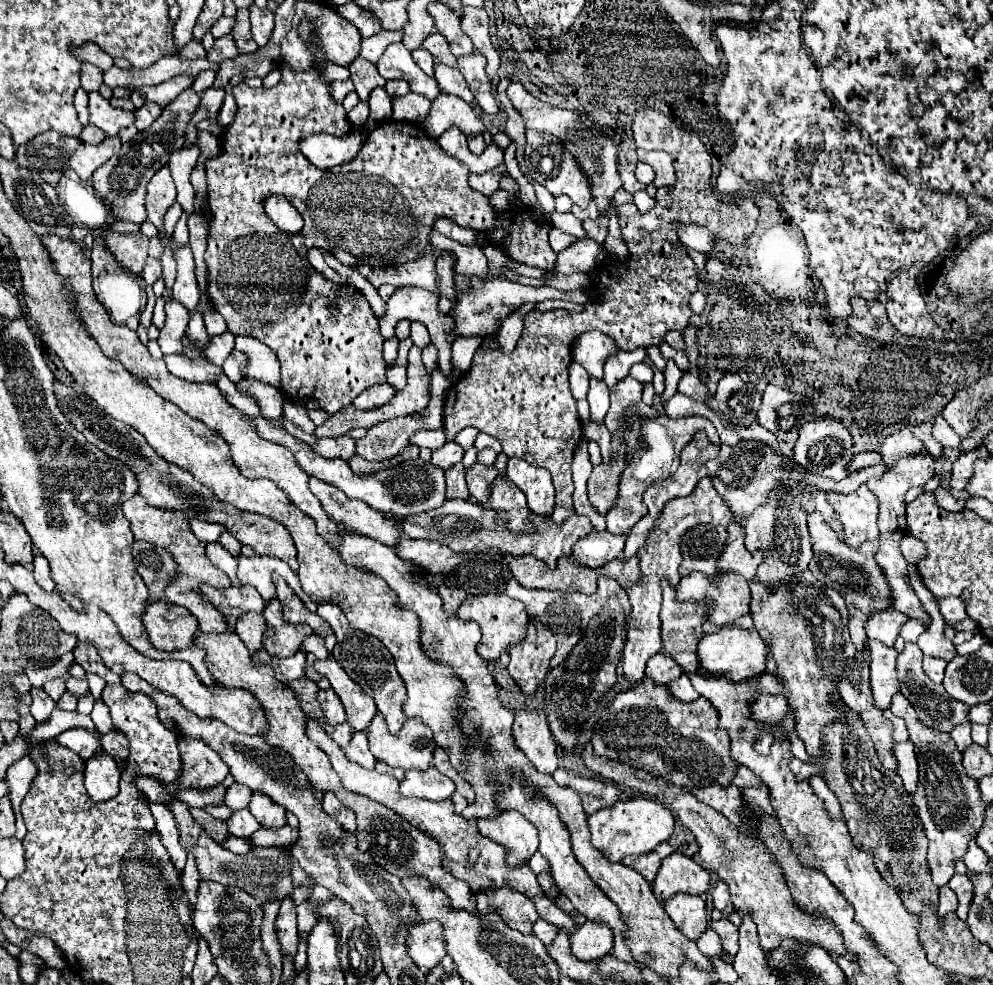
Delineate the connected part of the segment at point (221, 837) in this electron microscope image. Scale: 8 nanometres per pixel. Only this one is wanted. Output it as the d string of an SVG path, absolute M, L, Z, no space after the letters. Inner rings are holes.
M191 808L191 816L203 826L203 830L215 840L215 842L225 842L225 838L229 836L229 832L227 832L227 824L225 822L221 822L221 820L217 820L217 818L213 818L213 816L209 816L205 810L201 810L201 808Z

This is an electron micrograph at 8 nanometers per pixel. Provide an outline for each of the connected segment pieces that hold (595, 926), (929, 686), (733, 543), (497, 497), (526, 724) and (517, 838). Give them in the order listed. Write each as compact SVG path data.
M585 922L571 934L571 950L583 962L599 960L613 950L613 932L605 924Z
M905 642L903 652L899 652L899 656L897 656L897 678L899 678L899 684L901 684L901 692L913 704L919 720L923 724L931 724L931 726L939 728L941 732L951 732L953 726L969 722L967 720L969 706L959 702L959 700L953 700L951 696L947 696L947 690L943 688L943 684L931 682L921 668L921 660L923 660L923 654L921 654L919 646L913 644L913 642Z
M729 524L729 538L725 544L725 550L717 562L719 570L723 572L739 572L743 574L747 580L751 580L757 574L759 564L763 562L763 550L757 552L749 552L745 548L745 532L743 532L743 524Z
M497 476L497 480L491 482L491 496L481 506L506 512L509 529L515 533L531 530L525 494L515 488L515 484L511 484L511 480L505 476Z
M517 708L512 726L515 744L539 768L553 774L557 770L557 744L551 738L545 712L541 708Z
M501 812L493 820L479 820L479 832L507 848L507 866L515 868L531 860L537 852L535 826L519 812Z

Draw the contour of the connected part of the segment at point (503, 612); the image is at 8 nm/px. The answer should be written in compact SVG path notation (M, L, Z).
M483 594L483 596L467 596L463 604L457 610L461 620L473 620L481 628L481 642L477 644L477 652L483 660L493 662L501 656L501 652L507 652L513 642L519 642L525 636L527 628L527 610L521 600L509 598L507 594Z

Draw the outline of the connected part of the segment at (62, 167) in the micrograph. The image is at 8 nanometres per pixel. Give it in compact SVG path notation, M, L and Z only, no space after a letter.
M43 132L15 152L15 162L31 172L37 172L49 184L57 184L69 168L69 156L81 146L79 138L57 132Z

